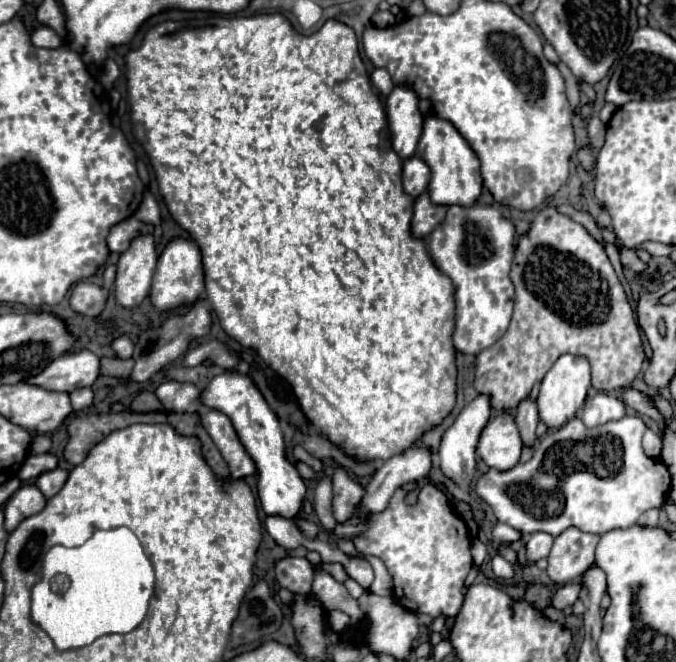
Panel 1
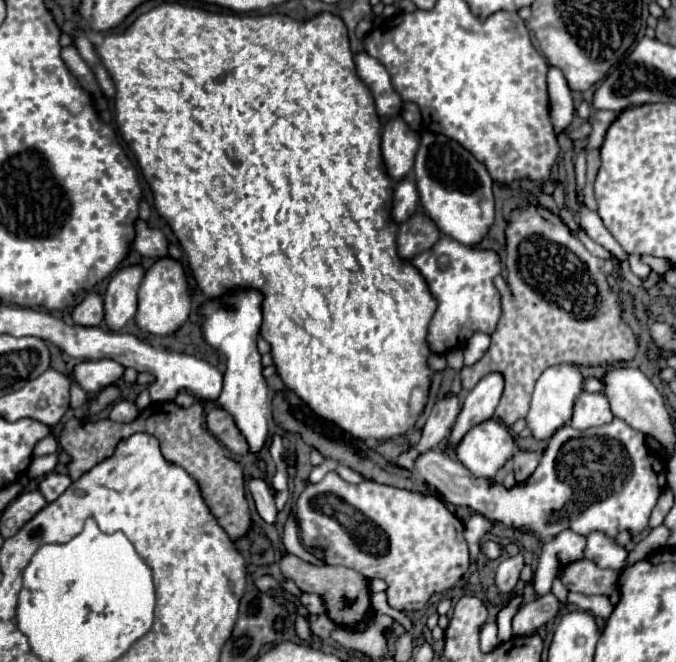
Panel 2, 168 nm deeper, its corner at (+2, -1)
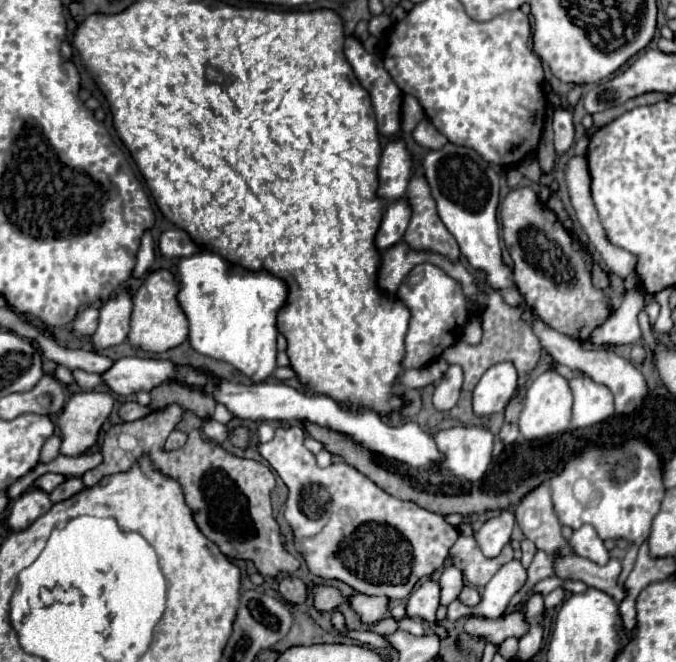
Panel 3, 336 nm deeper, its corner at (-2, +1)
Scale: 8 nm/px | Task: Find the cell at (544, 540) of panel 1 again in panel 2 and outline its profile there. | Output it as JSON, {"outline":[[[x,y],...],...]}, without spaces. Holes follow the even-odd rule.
{"outline":[[[519,553],[519,555],[515,555],[515,557],[509,557],[509,559],[505,559],[505,561],[499,565],[495,583],[497,583],[497,587],[499,587],[503,593],[511,593],[511,591],[515,589],[523,565],[525,565],[523,553]]]}

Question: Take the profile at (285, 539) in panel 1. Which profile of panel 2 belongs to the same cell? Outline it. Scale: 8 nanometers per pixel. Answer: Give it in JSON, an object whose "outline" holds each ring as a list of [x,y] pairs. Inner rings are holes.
{"outline":[[[251,477],[251,479],[247,479],[247,487],[253,495],[253,501],[255,501],[255,507],[257,507],[257,513],[261,515],[261,519],[269,525],[277,523],[277,507],[273,501],[273,495],[269,493],[267,483],[263,479]]]}

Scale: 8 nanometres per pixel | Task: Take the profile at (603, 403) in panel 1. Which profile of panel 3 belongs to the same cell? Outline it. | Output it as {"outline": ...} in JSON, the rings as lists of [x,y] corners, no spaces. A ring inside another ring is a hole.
{"outline":[[[579,375],[569,381],[573,391],[573,427],[591,427],[615,413],[613,395],[609,387],[595,383],[587,375]]]}

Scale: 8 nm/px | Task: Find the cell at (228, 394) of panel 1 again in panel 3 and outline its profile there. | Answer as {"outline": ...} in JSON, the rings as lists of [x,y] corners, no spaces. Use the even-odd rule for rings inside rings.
{"outline":[[[201,251],[193,257],[183,257],[177,265],[179,291],[177,301],[189,321],[189,343],[191,347],[207,357],[215,357],[233,363],[235,369],[245,373],[255,383],[267,379],[275,371],[277,359],[277,313],[287,303],[287,285],[283,279],[267,271],[249,271],[241,265],[233,265],[219,253]]]}

